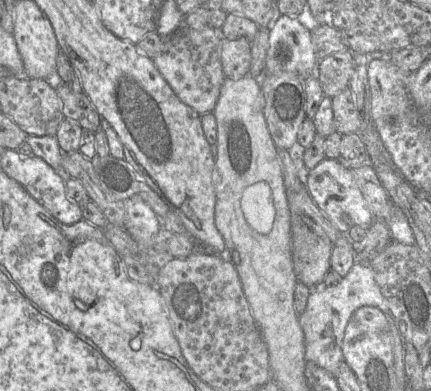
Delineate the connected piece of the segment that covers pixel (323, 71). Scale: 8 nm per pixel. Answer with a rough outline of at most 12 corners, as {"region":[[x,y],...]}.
{"region":[[350,50],[321,59],[317,79],[330,98],[350,87]]}

